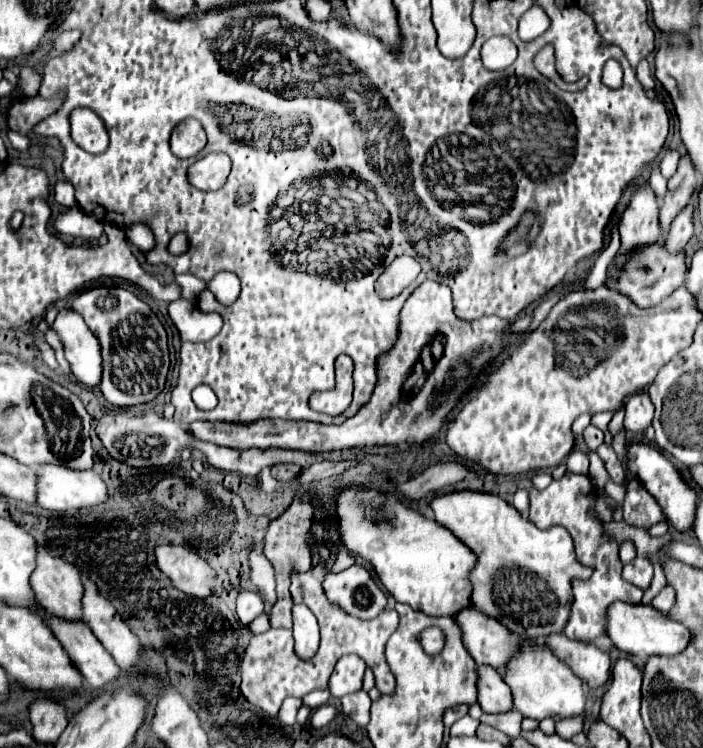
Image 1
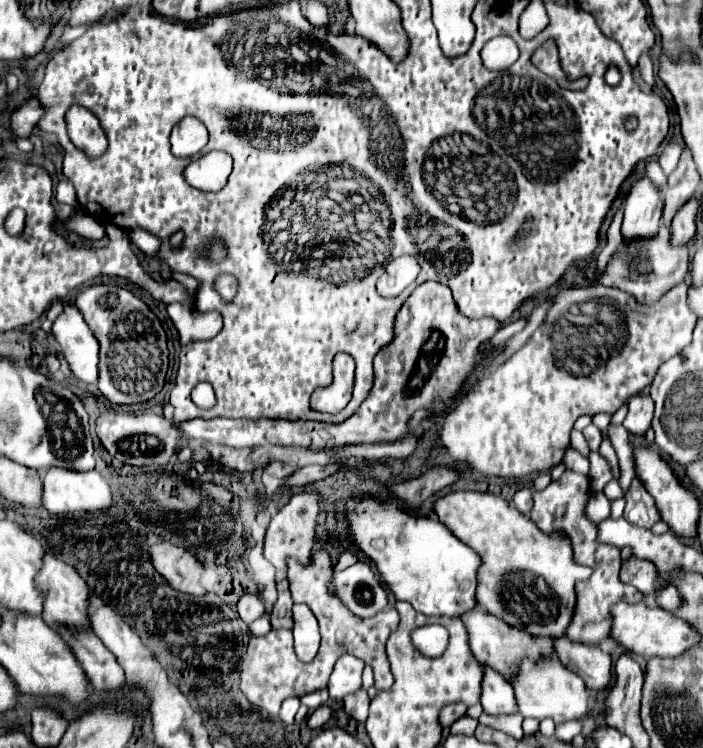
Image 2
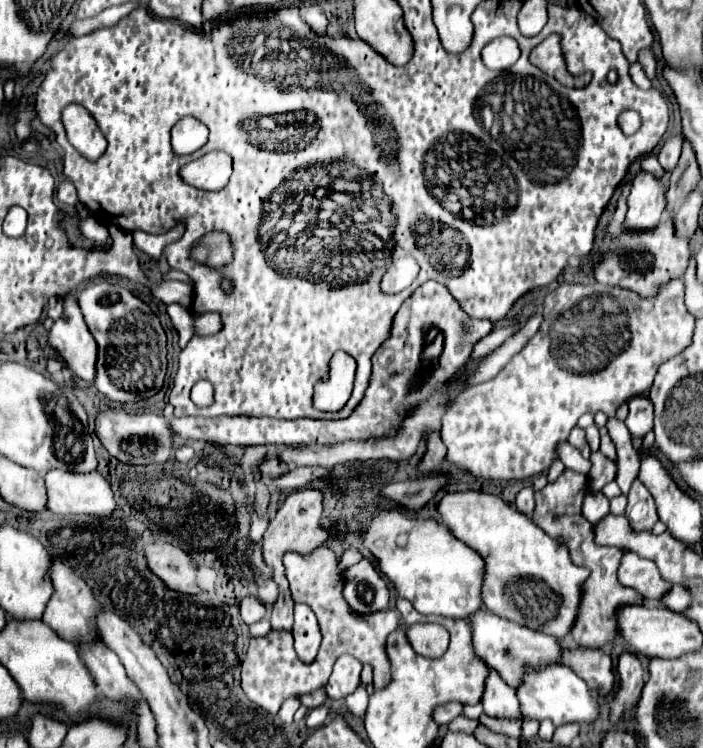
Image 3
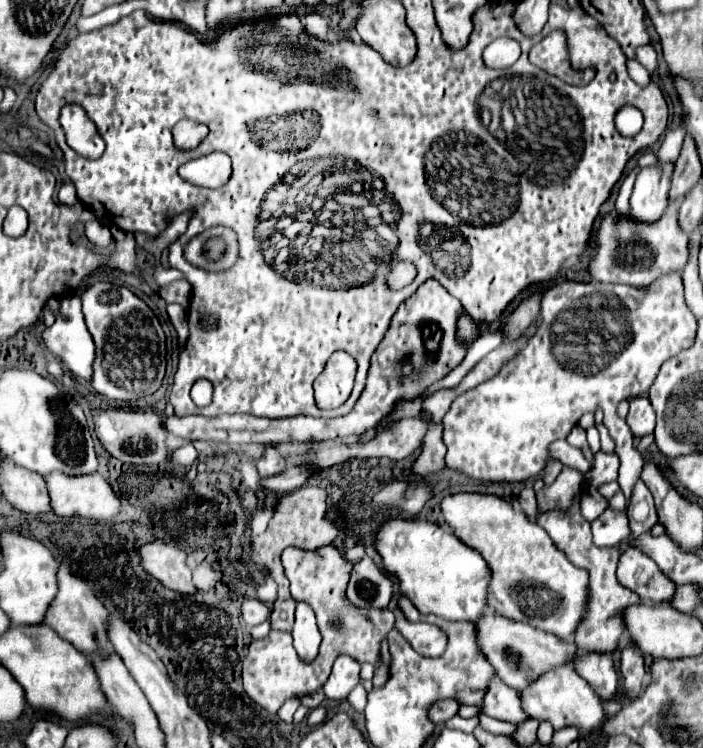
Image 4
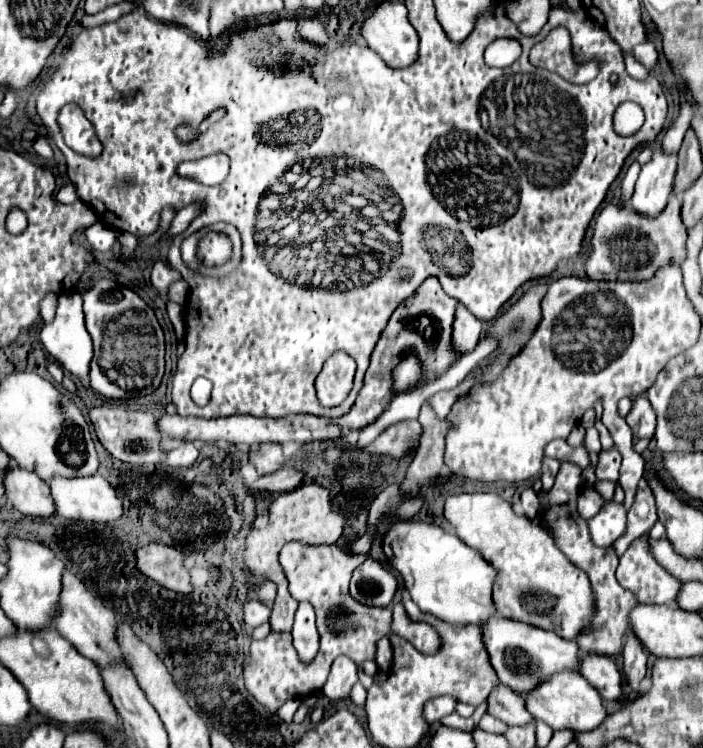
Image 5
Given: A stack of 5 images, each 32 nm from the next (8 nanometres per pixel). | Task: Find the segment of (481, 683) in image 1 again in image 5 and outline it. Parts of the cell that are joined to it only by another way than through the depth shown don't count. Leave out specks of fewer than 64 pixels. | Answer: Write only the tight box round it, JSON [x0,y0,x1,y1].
[488,686,534,726]

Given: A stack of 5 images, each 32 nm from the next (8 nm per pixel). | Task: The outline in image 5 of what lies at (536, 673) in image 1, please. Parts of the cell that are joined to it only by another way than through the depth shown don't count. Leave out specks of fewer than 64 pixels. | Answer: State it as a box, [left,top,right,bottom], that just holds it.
[526,670,608,732]

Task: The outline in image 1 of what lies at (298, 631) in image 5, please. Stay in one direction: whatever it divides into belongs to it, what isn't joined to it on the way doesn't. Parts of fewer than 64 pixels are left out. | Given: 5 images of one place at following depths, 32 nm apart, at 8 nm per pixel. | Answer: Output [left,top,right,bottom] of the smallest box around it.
[292,604,320,660]

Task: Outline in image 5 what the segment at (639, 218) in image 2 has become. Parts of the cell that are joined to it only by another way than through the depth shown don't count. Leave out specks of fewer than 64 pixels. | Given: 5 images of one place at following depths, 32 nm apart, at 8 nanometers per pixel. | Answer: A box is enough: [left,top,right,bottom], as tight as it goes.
[632,146,678,216]

